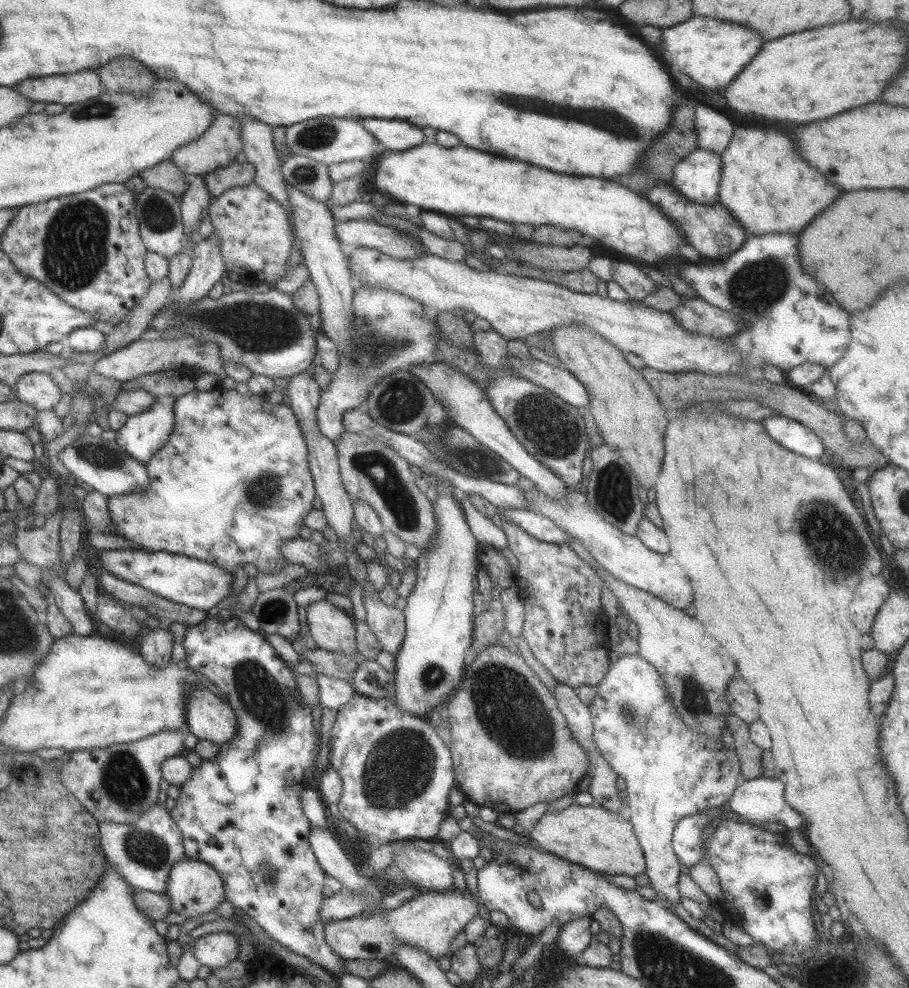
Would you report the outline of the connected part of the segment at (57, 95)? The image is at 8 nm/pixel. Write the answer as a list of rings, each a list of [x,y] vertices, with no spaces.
[[[84,70],[24,80],[16,84],[16,92],[20,92],[31,102],[76,104],[96,98],[104,92],[104,86],[96,70]]]

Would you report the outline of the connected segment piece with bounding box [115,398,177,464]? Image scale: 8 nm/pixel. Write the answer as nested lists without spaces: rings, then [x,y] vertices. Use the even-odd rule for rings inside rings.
[[[176,399],[171,406],[165,406],[160,400],[156,400],[156,403],[148,411],[142,412],[140,415],[129,416],[122,429],[117,431],[118,435],[115,442],[128,452],[129,456],[147,464],[167,444],[170,434],[172,434],[172,430],[176,426],[176,421],[174,421]]]

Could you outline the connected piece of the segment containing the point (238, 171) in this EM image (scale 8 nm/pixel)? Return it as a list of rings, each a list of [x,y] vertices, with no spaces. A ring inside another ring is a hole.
[[[235,161],[228,166],[217,168],[214,172],[203,174],[201,177],[209,187],[210,195],[216,198],[236,186],[253,183],[255,166],[250,162],[240,164]]]

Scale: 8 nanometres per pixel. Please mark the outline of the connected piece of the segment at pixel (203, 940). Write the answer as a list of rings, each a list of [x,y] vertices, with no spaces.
[[[228,931],[212,932],[195,940],[194,957],[212,970],[225,967],[239,957],[239,940]]]

